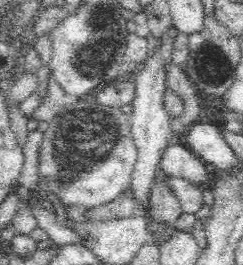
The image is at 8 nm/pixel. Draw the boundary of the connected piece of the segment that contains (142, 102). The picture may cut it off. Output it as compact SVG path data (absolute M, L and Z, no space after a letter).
M171 24L171 27L167 27L163 31L163 35L156 39L157 45L155 49L151 48L151 55L147 59L147 63L141 64L136 74L132 77L135 83L135 97L132 101L132 112L128 115L130 121L130 130L132 133L132 140L138 151L137 161L135 163L134 171L130 179L130 195L132 195L133 201L142 207L142 215L146 217L148 221L147 229L154 244L157 247L163 247L173 235L175 235L175 224L167 224L161 222L159 218L151 216L151 188L155 176L159 173L159 167L161 162L161 155L165 151L170 136L170 117L166 114L166 111L162 108L163 90L165 81L167 79L167 69L172 65L173 55L173 43L179 36L179 31L175 28L175 25Z

